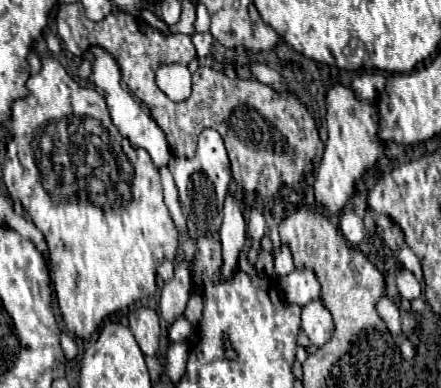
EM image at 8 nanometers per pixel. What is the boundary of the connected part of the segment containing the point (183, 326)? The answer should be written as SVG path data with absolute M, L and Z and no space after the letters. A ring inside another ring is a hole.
M179 316L175 322L167 324L167 340L169 340L169 344L187 340L189 332L191 332L191 324L189 324L189 320L185 316Z

